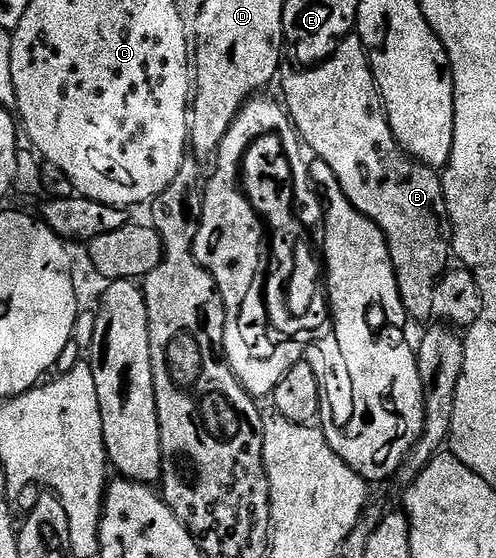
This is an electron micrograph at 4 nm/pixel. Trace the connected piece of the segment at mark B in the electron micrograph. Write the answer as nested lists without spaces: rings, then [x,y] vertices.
[[[358,35],[343,37],[334,45],[333,51],[326,59],[299,71],[303,72],[291,72],[287,77],[282,77],[284,80],[281,100],[300,141],[308,149],[311,147],[315,151],[314,155],[323,160],[329,170],[333,170],[345,198],[349,198],[352,206],[368,216],[383,231],[408,317],[412,321],[425,319],[427,315],[432,315],[435,286],[448,267],[447,259],[450,261],[453,256],[451,220],[447,217],[447,203],[440,173],[408,156],[395,140],[387,121],[387,111],[383,109],[383,100],[379,96],[379,87],[375,85],[371,73],[371,63]]]

